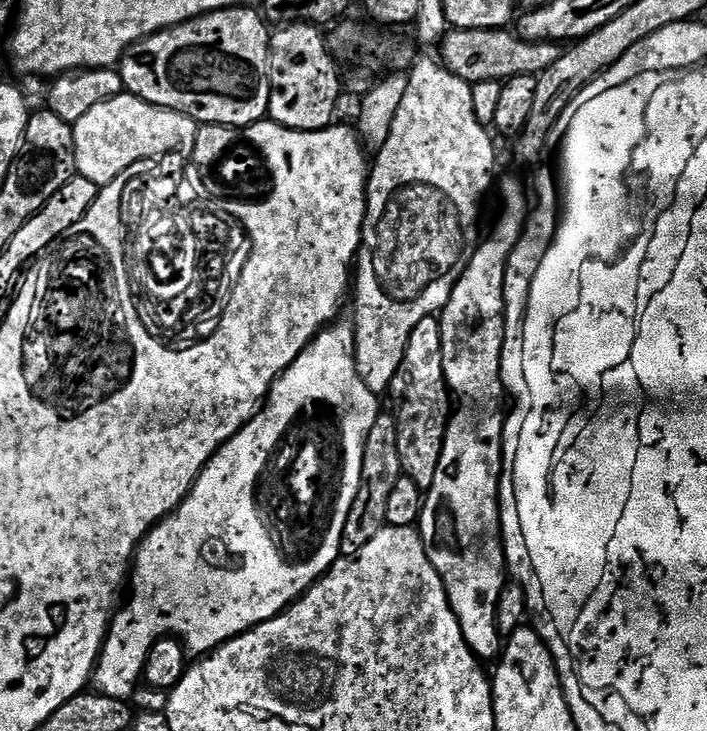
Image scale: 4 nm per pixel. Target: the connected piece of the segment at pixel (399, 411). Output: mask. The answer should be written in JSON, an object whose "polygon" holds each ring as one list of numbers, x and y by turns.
{"polygon":[[436,316,422,318,422,322,414,326,402,366,398,366,398,374,394,374,391,396,391,411,398,426,400,471,414,478,414,482,426,490,434,486,434,474,438,474,438,458,442,458,448,418,454,411,454,397,448,391,446,370,442,366,442,330]]}

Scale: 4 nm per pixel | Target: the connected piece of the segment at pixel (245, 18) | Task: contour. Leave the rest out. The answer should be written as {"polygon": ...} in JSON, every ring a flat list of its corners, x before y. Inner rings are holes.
{"polygon":[[247,6,219,8,204,16,196,16,185,24,163,28,131,44,120,57,118,71,124,83,124,92,137,96,159,108,181,112,195,120,197,125,224,124,243,130,268,116,272,73,270,71,270,28,263,15]]}

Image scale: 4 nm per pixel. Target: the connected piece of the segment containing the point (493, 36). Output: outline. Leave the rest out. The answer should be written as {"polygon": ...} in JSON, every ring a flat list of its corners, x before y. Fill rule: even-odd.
{"polygon":[[457,28,449,30,445,32,443,40,440,41,438,51,440,51,438,53,439,59,444,67,449,68,454,75,470,85,482,82,505,82,518,75,540,76,546,70,550,70,550,66,554,66,554,62,558,62,558,58,562,54,561,45,557,41,523,40,515,31,508,28,495,28,494,30,462,30]]}

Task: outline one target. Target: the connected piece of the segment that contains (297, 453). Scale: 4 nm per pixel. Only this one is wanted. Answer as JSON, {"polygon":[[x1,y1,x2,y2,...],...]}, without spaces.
{"polygon":[[333,322,327,328,315,336,298,354,298,358,289,368,274,382,274,386,268,392,268,399,264,401,261,409,250,422,234,434,222,447,220,447,210,458,210,462,200,472,200,476,194,482,191,492,175,512,171,512,166,519,155,524,145,536,139,548,136,549,134,563,130,568,130,588,132,593,128,601,113,615,112,623,108,630,108,637,104,640,104,647,100,650,100,658,96,662,94,673,94,688,101,696,118,698,119,700,131,701,136,692,136,683,141,683,144,674,144,663,150,654,150,646,158,642,163,636,178,638,189,653,197,657,207,656,216,648,220,648,228,640,241,636,246,630,266,622,272,616,276,616,279,610,278,600,292,603,303,596,309,589,332,568,332,560,326,558,315,568,314,564,325,554,331,542,342,535,346,528,346,520,350,516,350,509,358,498,362,482,362,463,365,462,366,438,370,434,370,426,382,414,382,408,378,401,377,393,371,392,368,387,360,381,358,366,356,365,356,330,351,323,340,324]]}

